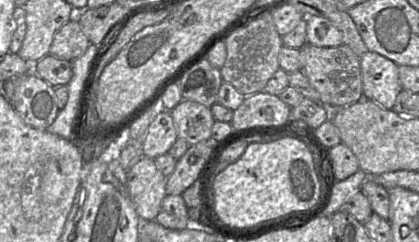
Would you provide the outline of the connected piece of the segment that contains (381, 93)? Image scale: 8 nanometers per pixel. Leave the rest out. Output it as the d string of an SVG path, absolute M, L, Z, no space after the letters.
M367 51L361 58L363 97L391 110L402 91L399 66L386 57Z

